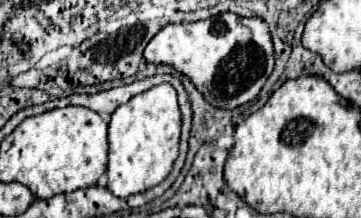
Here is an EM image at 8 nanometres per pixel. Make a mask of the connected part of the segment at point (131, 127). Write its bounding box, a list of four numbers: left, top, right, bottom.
[106,84,180,198]

